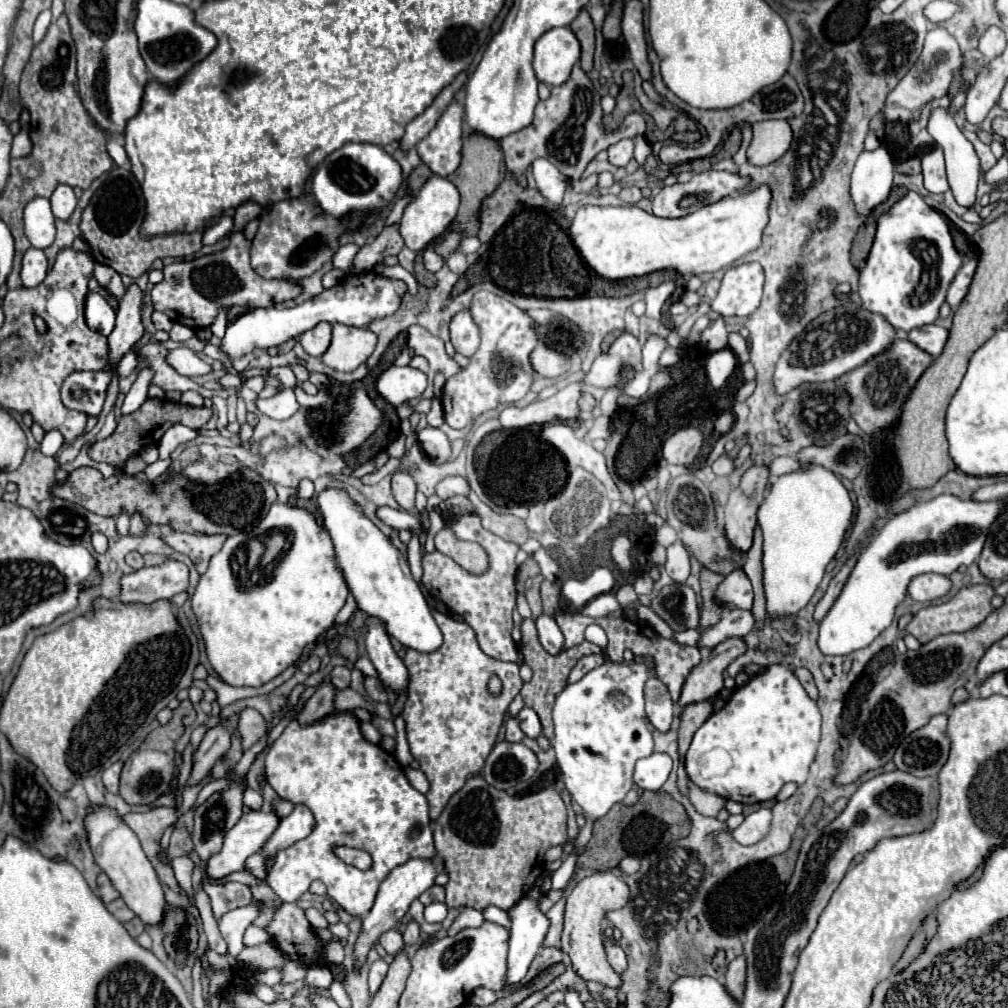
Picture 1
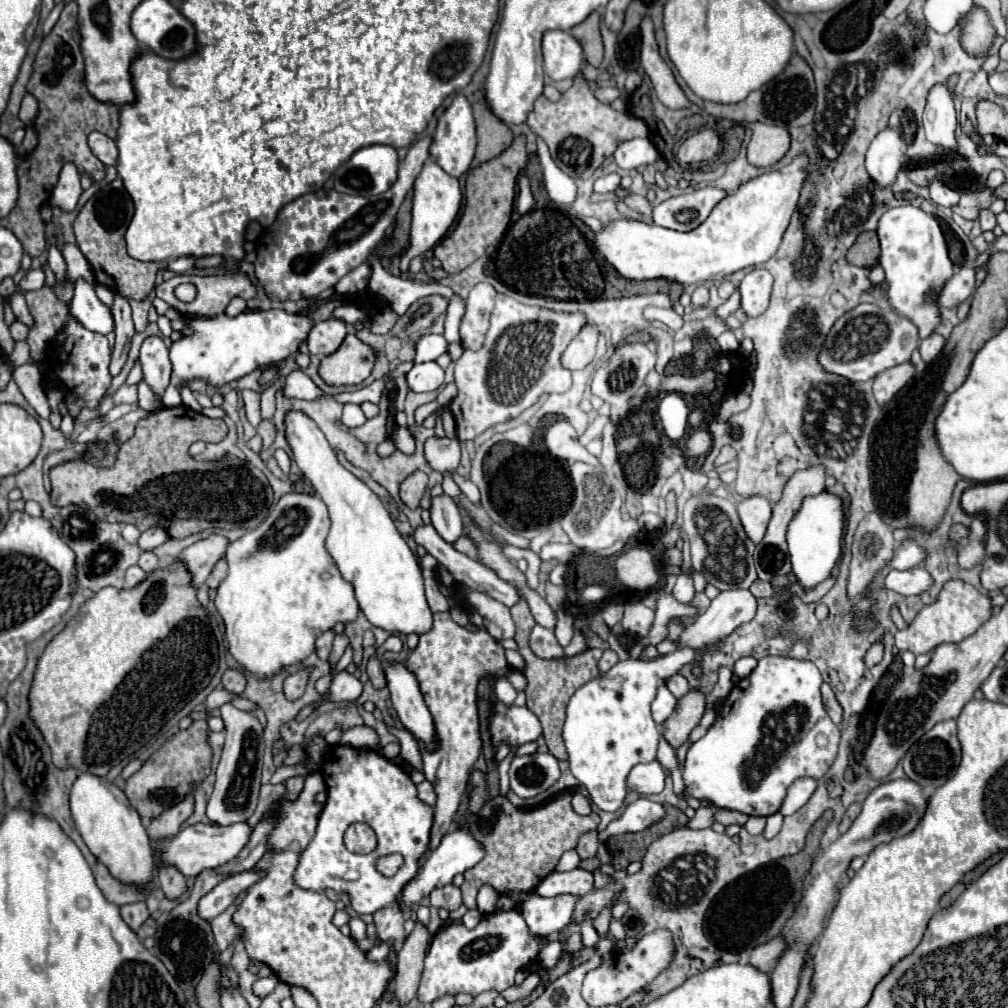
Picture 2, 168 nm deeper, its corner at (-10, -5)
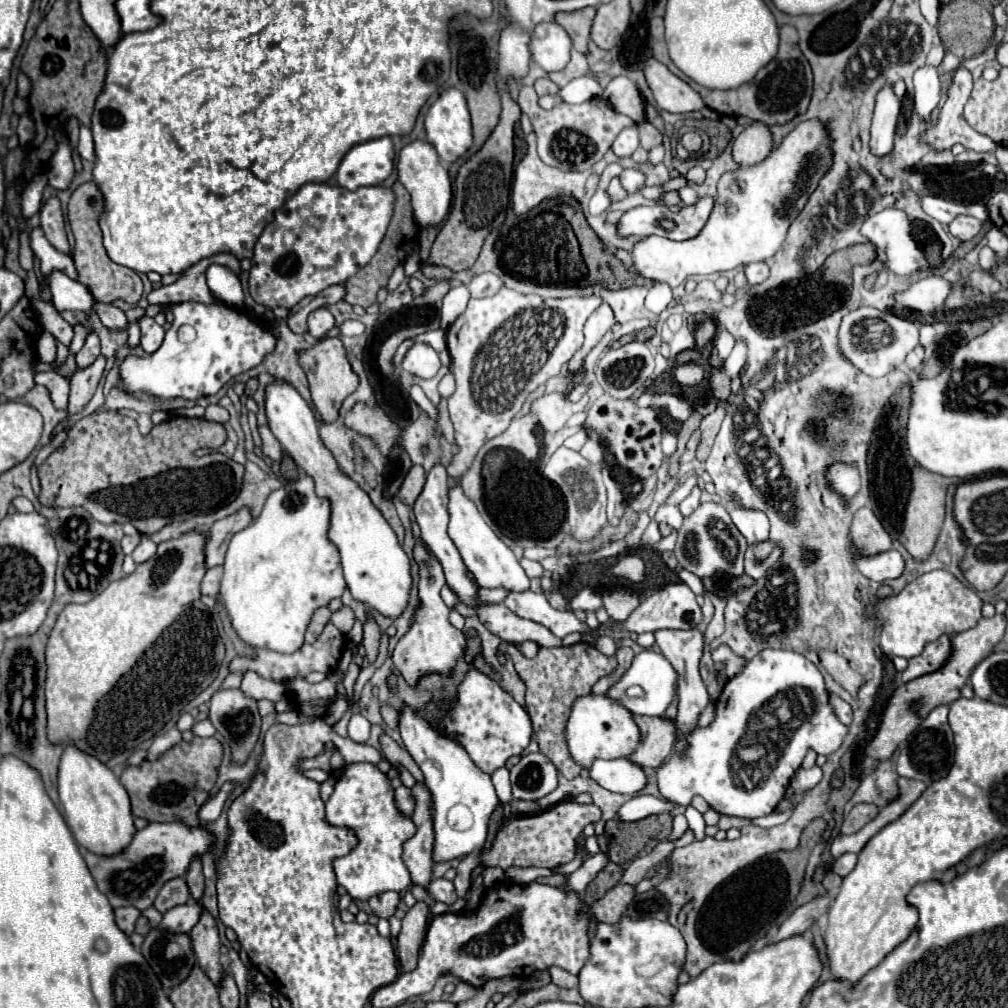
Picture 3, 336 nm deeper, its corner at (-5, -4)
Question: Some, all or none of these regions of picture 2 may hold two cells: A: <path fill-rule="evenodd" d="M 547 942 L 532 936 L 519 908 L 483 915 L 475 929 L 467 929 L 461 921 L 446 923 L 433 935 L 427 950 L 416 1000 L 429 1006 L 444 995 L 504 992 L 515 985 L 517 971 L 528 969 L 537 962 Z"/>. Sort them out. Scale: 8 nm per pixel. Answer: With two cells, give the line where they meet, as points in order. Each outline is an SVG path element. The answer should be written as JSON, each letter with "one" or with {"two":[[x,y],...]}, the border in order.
{"A":"one"}

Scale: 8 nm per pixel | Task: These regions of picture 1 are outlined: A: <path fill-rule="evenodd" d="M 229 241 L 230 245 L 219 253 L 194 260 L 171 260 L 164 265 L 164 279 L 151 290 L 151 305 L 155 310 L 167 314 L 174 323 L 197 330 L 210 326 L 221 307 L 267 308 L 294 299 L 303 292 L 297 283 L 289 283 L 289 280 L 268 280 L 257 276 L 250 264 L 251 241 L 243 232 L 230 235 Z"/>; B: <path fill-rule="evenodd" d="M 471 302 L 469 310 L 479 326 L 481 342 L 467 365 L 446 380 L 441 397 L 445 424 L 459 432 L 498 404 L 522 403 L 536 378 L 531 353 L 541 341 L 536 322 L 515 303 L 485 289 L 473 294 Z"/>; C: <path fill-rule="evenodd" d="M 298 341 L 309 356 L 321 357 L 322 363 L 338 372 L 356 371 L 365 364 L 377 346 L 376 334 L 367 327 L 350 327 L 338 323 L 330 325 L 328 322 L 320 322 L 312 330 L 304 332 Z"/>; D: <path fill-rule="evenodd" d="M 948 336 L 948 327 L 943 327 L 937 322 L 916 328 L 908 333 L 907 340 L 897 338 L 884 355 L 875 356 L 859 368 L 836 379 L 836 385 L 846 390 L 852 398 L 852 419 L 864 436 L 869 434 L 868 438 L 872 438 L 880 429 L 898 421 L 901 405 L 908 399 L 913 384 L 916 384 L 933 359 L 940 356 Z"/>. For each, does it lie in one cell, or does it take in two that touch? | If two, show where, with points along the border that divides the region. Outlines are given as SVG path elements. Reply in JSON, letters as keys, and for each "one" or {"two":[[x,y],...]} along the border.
{"A":"one","B":"one","C":{"two":[[333,325],[329,345],[321,354],[321,357]]},"D":{"two":[[907,340],[923,349],[932,359]]}}

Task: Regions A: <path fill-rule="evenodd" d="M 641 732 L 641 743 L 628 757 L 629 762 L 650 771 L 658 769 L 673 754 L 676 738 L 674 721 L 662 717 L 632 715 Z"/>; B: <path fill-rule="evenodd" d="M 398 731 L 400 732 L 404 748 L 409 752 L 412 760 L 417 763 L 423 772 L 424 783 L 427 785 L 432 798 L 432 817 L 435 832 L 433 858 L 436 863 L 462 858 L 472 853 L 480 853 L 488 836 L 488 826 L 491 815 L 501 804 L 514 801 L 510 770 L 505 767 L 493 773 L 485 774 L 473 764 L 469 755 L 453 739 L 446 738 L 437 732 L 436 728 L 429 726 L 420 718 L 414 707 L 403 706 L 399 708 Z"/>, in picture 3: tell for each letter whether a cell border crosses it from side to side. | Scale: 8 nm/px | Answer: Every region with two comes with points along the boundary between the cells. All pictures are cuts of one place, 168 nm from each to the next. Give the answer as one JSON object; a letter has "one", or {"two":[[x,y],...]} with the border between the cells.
{"A":"one","B":{"two":[[491,775],[496,796],[501,803]]}}

